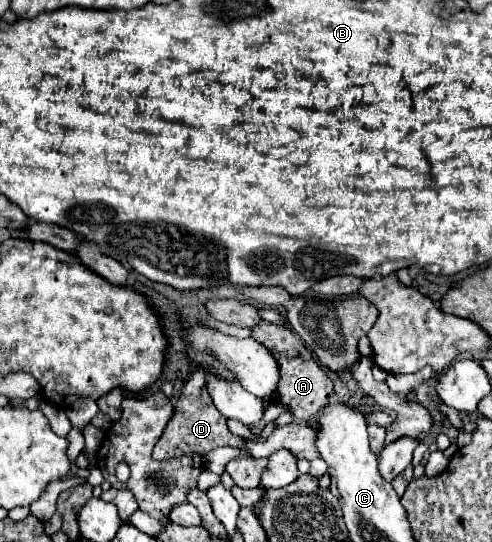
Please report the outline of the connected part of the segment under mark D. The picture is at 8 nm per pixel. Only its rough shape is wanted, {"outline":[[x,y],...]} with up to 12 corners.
{"outline":[[199,366],[183,386],[159,442],[181,452],[243,452],[205,386]]}

